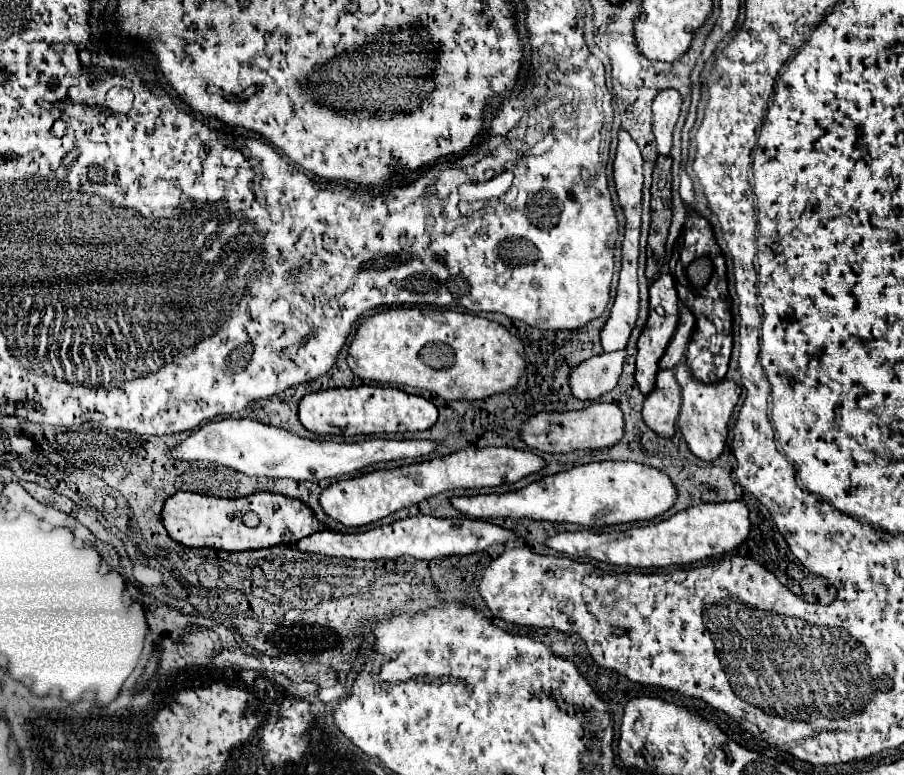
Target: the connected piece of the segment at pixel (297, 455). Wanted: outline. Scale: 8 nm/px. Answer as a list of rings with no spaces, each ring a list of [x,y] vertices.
[[[224,418],[220,422],[208,422],[200,430],[192,432],[180,446],[172,450],[180,460],[206,460],[224,464],[248,476],[266,478],[292,478],[292,480],[324,480],[352,474],[372,464],[392,462],[400,458],[418,458],[434,452],[434,440],[384,440],[368,438],[360,442],[318,442],[294,436],[282,428],[266,426],[250,418]]]

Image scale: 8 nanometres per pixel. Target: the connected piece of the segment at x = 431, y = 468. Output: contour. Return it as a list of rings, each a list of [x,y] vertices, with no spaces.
[[[466,448],[444,458],[424,460],[410,466],[400,466],[392,470],[376,470],[364,474],[360,478],[348,478],[342,482],[330,484],[320,494],[320,506],[326,510],[328,516],[342,522],[344,526],[364,526],[376,522],[396,510],[410,508],[426,498],[432,498],[446,490],[456,488],[488,488],[488,486],[502,486],[518,482],[534,472],[546,468],[546,460],[530,450],[516,450],[516,448]]]

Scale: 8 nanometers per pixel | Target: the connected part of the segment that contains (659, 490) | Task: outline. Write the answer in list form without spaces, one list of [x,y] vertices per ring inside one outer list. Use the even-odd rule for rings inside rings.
[[[594,462],[576,466],[572,470],[546,476],[516,492],[488,494],[488,496],[454,496],[452,506],[466,518],[530,518],[548,522],[570,522],[586,528],[612,526],[626,522],[652,520],[664,514],[676,502],[676,488],[670,476],[652,466],[636,462]]]

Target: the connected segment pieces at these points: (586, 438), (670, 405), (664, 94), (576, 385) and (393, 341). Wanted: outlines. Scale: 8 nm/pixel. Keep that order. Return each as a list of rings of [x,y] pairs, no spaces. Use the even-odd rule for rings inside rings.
[[[592,404],[584,410],[572,412],[542,412],[532,416],[522,426],[522,440],[528,448],[560,454],[560,452],[574,452],[574,450],[602,450],[618,444],[624,434],[624,416],[616,404]]]
[[[660,370],[656,378],[656,388],[646,396],[642,406],[642,418],[650,430],[660,436],[672,438],[674,426],[680,412],[680,386],[672,370]]]
[[[666,88],[662,90],[654,102],[652,102],[652,128],[658,144],[658,152],[662,156],[668,156],[672,150],[672,132],[680,116],[680,106],[682,106],[682,94]]]
[[[626,350],[600,354],[582,362],[570,374],[572,394],[580,400],[598,400],[602,394],[614,390],[618,386],[622,366],[624,366]]]
[[[390,308],[368,316],[348,352],[354,376],[384,386],[414,386],[446,400],[480,400],[518,384],[526,368],[522,340],[504,326],[452,310]]]

